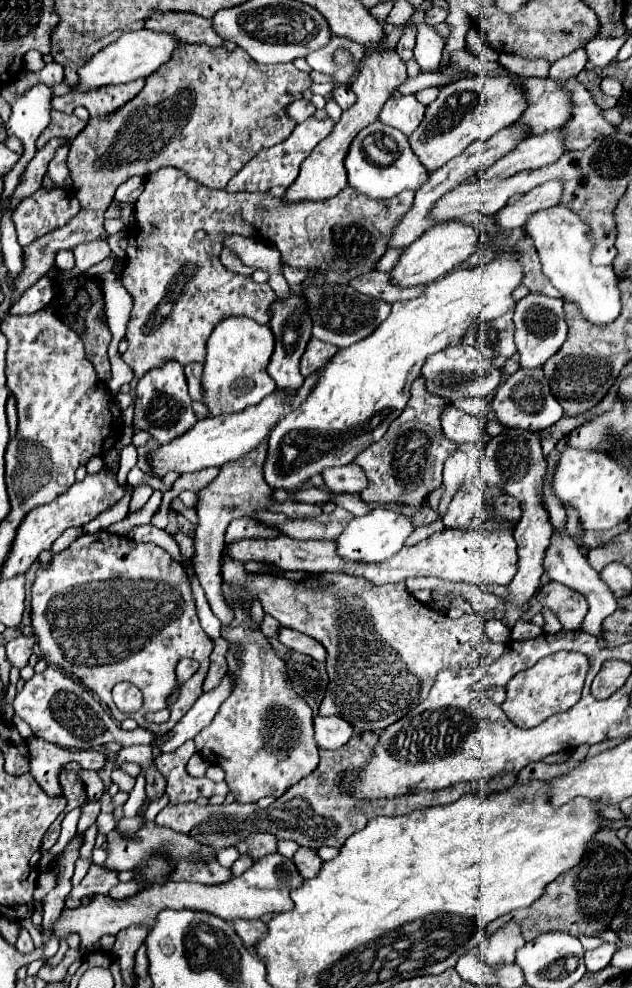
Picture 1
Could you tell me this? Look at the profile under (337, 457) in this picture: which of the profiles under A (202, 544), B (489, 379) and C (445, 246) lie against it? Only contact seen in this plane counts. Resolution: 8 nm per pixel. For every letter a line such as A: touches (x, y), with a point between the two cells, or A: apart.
A: touches (263, 465)
B: touches (435, 353)
C: touches (443, 275)

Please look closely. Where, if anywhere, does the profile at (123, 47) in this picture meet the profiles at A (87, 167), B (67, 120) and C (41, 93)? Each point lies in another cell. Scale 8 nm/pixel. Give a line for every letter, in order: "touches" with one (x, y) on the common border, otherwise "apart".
A: touches (165, 63)
B: apart
C: apart

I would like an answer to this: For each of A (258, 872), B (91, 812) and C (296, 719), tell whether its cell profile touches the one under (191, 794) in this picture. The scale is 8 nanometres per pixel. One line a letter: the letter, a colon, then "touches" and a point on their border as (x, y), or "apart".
A: apart
B: apart
C: touches (228, 787)

